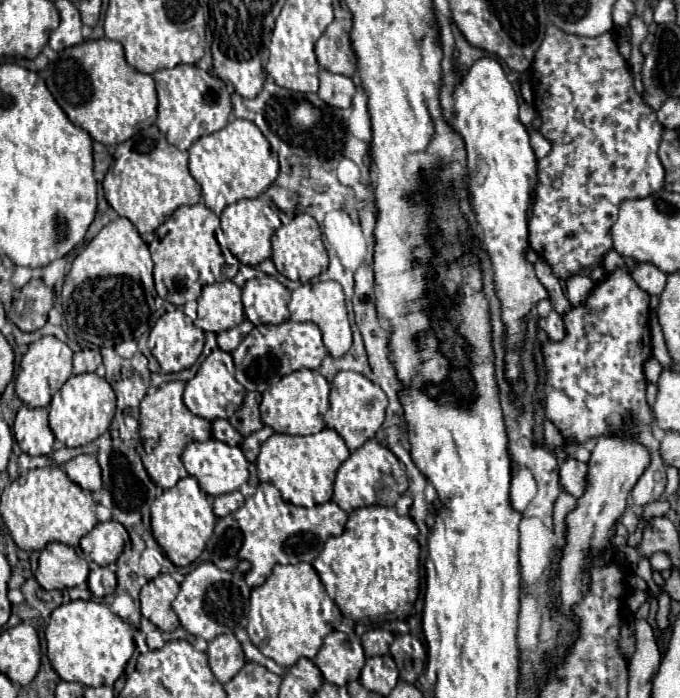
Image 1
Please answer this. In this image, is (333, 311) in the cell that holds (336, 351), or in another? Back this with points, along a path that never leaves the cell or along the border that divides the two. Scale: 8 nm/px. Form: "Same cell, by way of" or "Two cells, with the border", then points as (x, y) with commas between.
Same cell, by way of (332, 331)

